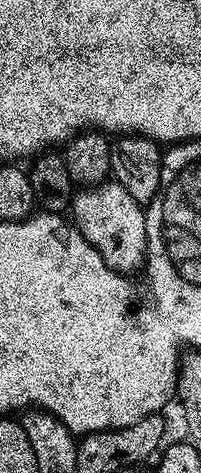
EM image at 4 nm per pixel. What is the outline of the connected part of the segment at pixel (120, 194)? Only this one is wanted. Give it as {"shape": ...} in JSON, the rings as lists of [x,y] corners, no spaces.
{"shape":[[[105,180],[95,186],[77,189],[72,195],[70,221],[86,241],[106,260],[112,270],[125,276],[132,276],[136,269],[146,262],[148,245],[146,244],[145,207],[122,184],[114,180]]]}

